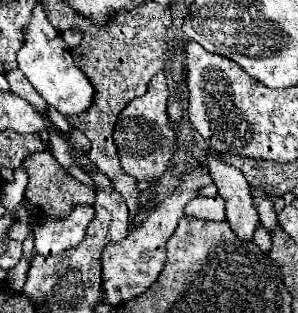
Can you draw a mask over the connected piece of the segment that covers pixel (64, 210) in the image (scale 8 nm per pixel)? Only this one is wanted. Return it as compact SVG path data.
M44 150L44 152L32 152L24 158L24 166L28 170L30 182L26 188L26 198L32 204L32 208L36 208L40 214L52 214L56 218L60 216L68 216L68 212L76 206L76 204L84 204L84 206L92 206L94 204L94 188L82 184L80 180L76 180L74 176L66 174L64 168L54 160L54 156Z

